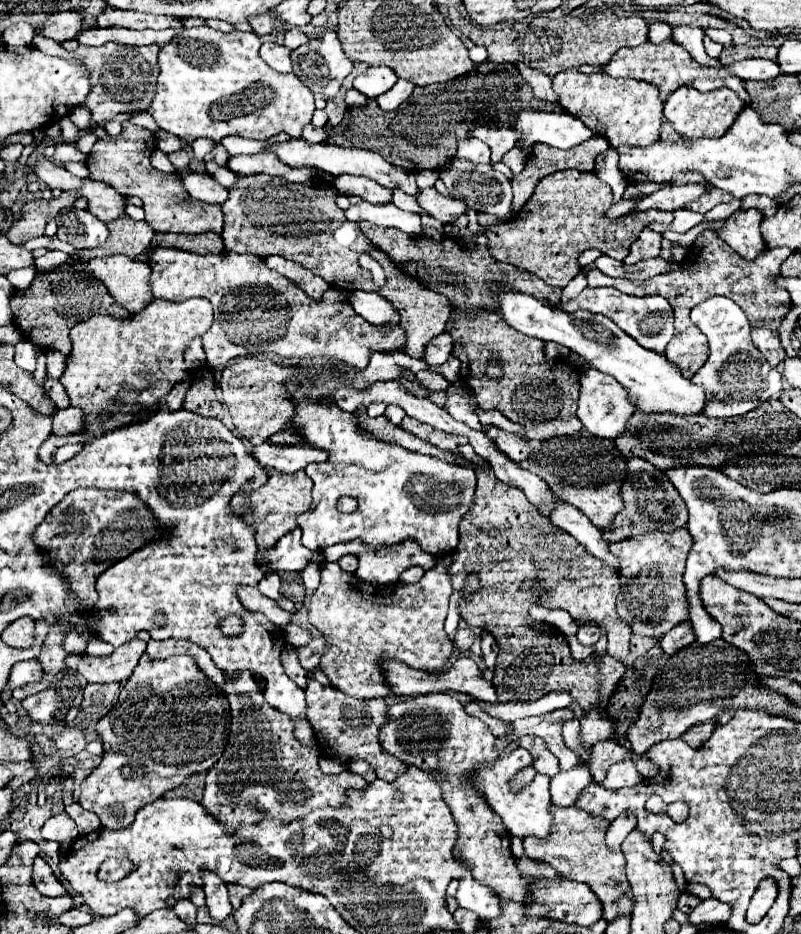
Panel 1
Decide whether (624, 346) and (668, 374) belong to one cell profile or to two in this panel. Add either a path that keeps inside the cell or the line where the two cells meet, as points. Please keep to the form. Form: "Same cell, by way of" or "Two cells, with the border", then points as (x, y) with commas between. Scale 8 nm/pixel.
Same cell, by way of (645, 366)

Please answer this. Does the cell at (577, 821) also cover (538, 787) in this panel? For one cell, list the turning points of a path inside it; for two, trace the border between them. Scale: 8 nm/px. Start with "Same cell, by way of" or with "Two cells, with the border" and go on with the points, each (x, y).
Two cells, with the border (523, 839), (528, 837), (535, 837), (541, 840), (546, 840), (549, 837), (552, 826), (552, 814), (550, 811), (552, 803)

